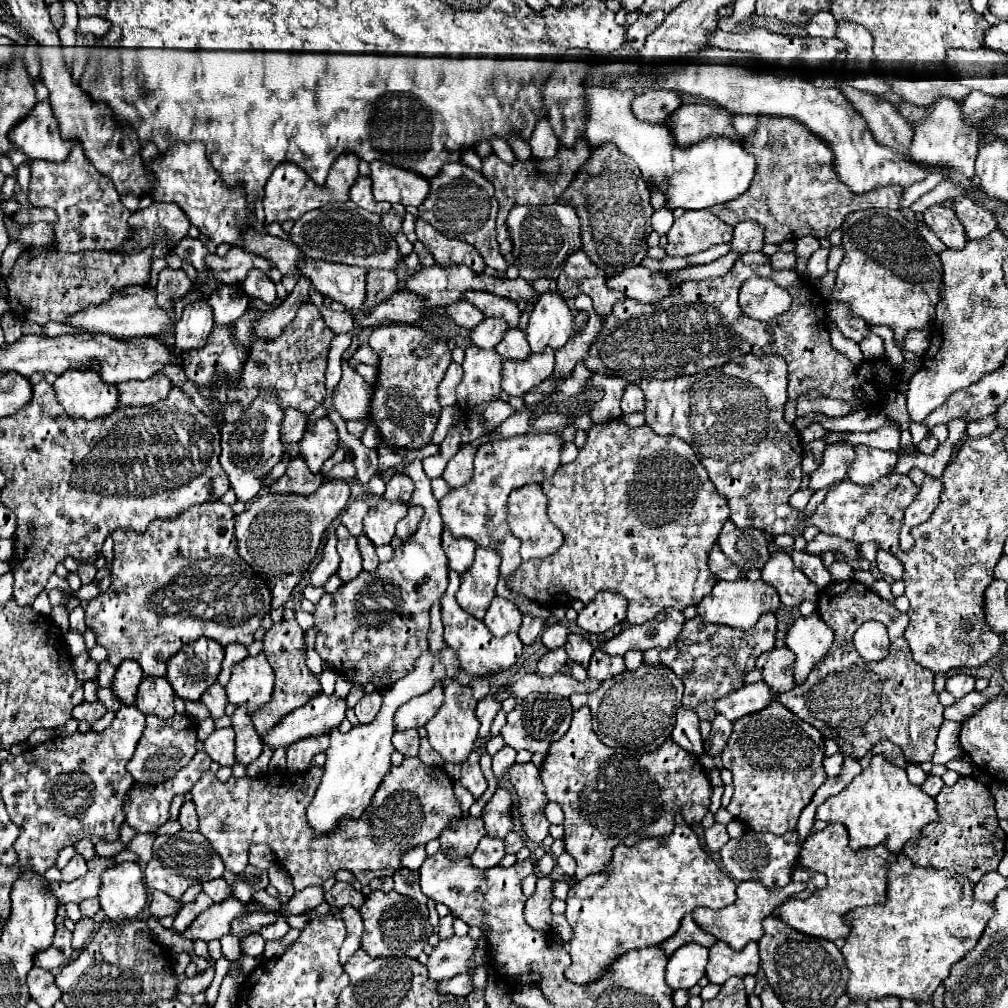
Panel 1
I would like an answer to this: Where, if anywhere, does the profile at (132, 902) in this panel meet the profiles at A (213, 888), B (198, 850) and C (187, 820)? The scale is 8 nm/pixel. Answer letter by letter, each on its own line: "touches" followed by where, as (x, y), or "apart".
A: apart
B: touches (144, 881)
C: apart

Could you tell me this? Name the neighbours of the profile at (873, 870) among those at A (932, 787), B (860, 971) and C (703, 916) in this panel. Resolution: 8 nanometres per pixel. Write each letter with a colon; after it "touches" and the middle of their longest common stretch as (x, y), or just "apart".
A: apart
B: touches (875, 904)
C: touches (779, 904)

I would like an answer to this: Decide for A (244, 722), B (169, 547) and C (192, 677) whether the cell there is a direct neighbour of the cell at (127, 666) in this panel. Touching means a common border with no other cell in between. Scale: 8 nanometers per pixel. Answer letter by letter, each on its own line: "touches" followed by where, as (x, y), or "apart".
A: apart
B: touches (136, 662)
C: apart

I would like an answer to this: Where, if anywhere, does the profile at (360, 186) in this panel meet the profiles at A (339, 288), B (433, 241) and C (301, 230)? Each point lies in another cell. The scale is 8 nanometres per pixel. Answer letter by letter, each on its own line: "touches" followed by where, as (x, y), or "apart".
A: apart
B: apart
C: touches (364, 208)

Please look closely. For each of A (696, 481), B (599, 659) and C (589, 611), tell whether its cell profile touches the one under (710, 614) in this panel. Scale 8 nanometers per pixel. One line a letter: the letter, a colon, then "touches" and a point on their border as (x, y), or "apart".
A: touches (708, 593)
B: apart
C: apart

